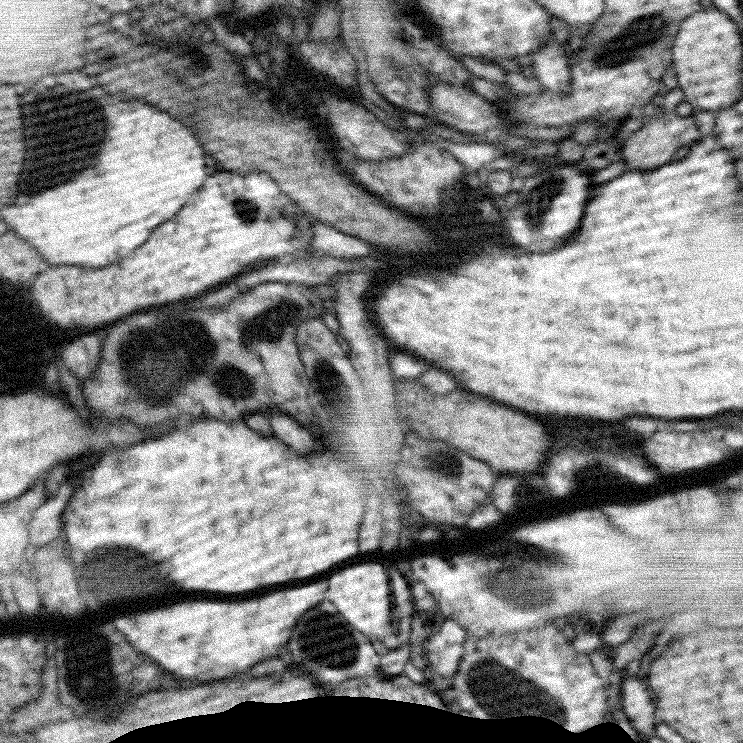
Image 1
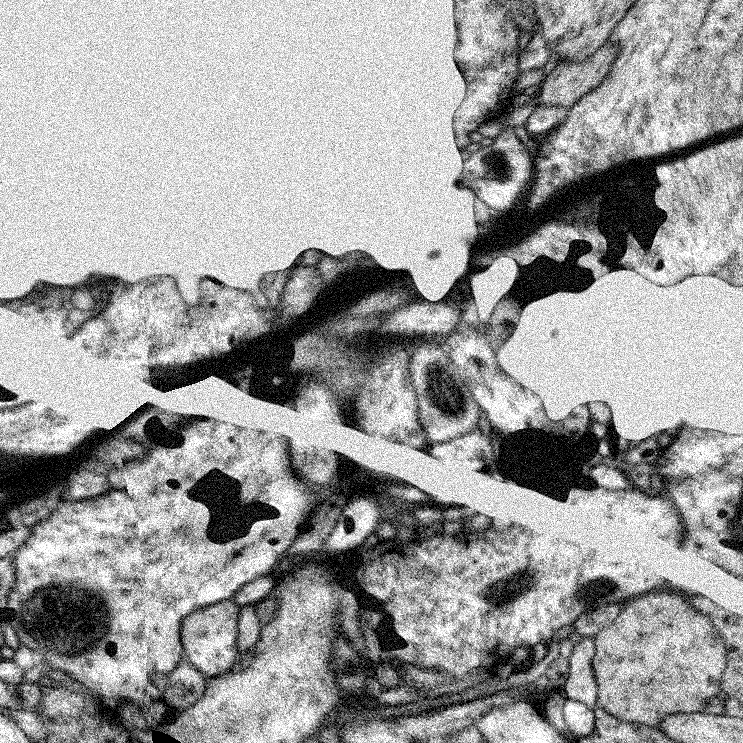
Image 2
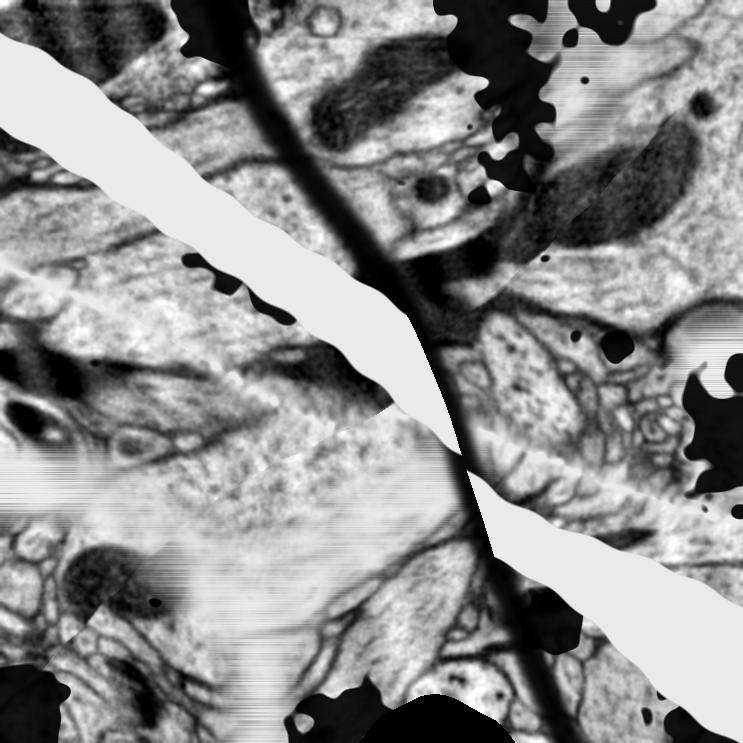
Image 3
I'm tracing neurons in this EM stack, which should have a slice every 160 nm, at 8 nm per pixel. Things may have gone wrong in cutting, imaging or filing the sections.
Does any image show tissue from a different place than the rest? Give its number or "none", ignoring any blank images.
none

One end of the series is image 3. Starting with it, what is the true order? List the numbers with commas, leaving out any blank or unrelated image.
3, 2, 1

